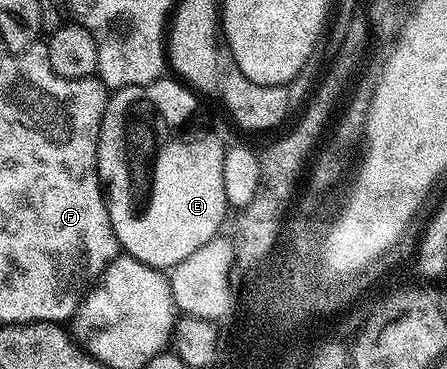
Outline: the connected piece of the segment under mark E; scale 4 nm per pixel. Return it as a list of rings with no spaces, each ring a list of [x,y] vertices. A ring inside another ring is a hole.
[[[161,76],[145,86],[127,86],[115,91],[102,116],[96,157],[110,224],[121,251],[129,258],[157,268],[178,265],[190,256],[190,252],[198,252],[202,244],[217,237],[221,233],[224,213],[230,210],[226,187],[222,184],[225,143],[220,143],[216,134],[196,135],[188,131],[188,121],[196,110],[197,95],[183,81],[175,81]]]

